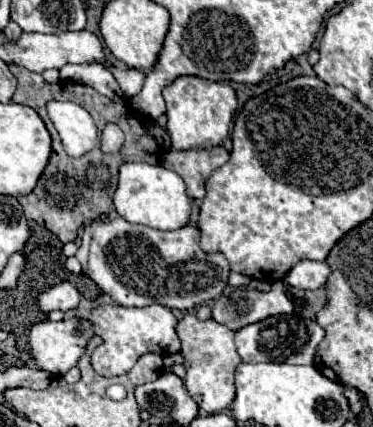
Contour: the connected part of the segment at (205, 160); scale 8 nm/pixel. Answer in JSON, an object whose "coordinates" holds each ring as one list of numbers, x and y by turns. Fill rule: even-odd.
{"coordinates":[[225,147,213,149,189,149,189,151,169,151,169,155,161,157,161,165,181,175,187,185,187,195,193,199,205,197,205,181,207,177,219,169,229,159,229,151]]}

